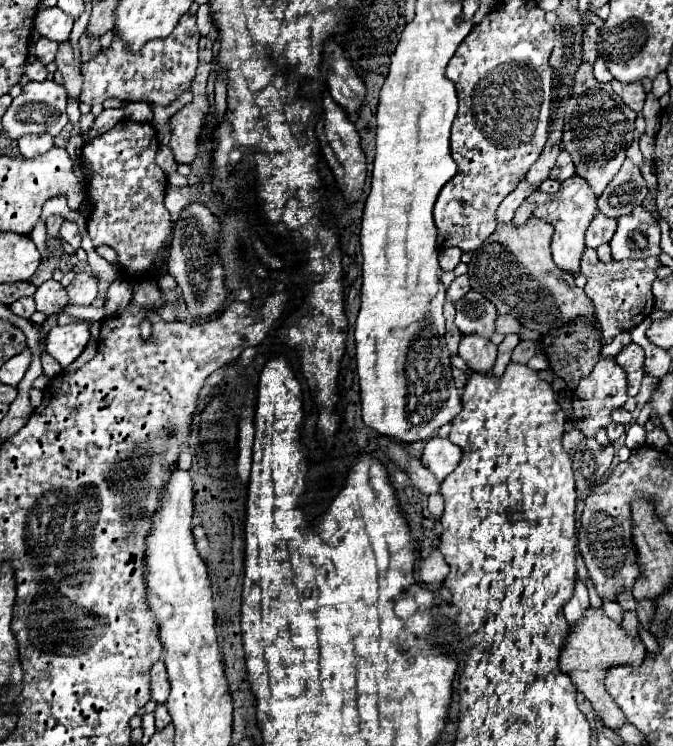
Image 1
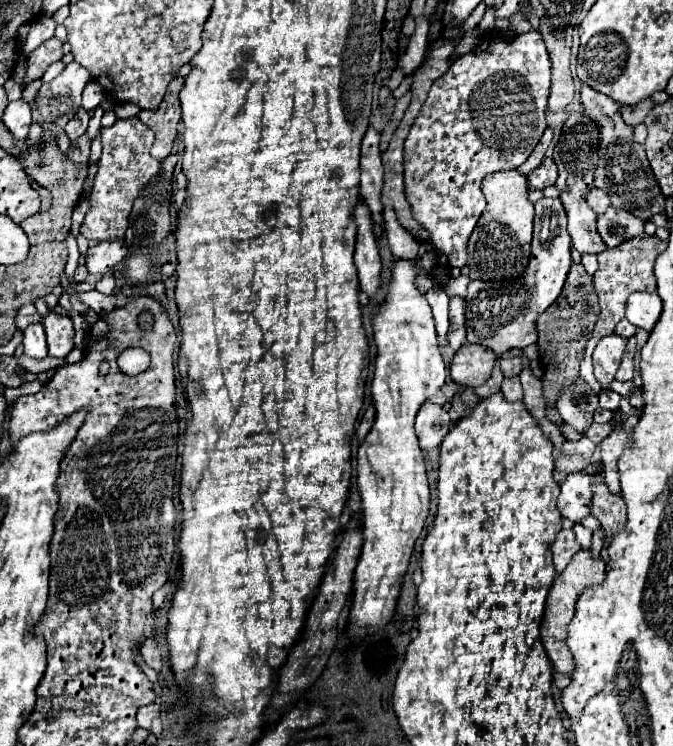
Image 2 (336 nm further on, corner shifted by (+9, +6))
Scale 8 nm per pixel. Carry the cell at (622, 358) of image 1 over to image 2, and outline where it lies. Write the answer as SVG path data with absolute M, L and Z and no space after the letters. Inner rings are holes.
M630 338L628 346L626 346L626 352L622 356L622 364L620 364L618 372L616 372L616 380L620 380L620 382L632 380L632 374L634 374L634 350L636 350L636 340Z

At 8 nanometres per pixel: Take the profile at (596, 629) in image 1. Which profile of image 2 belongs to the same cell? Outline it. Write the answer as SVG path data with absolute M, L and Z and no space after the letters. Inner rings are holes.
M580 550L572 558L572 562L566 566L566 570L556 576L556 580L550 588L550 594L548 594L548 600L546 600L546 610L544 610L544 620L540 624L540 636L542 636L544 650L546 650L548 658L552 660L556 672L560 672L564 676L574 674L574 666L576 666L574 658L572 658L572 652L568 650L566 640L564 640L568 636L568 622L570 622L572 614L576 614L576 600L584 592L584 588L604 582L604 574L606 574L606 564L602 560L594 560L588 554L588 550Z

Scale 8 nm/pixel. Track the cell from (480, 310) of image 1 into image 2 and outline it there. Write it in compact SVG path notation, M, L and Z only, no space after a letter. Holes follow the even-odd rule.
M540 198L536 204L532 258L520 284L494 284L472 280L466 296L468 342L492 348L504 354L510 348L526 348L538 340L536 320L558 298L570 270L570 234L566 230L566 212L560 198Z

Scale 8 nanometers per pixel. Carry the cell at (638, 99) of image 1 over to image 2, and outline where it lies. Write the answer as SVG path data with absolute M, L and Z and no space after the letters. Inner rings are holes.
M646 98L636 106L622 106L620 114L628 126L638 126L646 118L646 114L652 110L652 106L654 106L654 102L650 98Z

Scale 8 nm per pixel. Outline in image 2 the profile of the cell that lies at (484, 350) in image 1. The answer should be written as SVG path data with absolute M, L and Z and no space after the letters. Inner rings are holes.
M464 344L450 364L450 376L460 386L482 386L492 372L496 354L480 344Z

